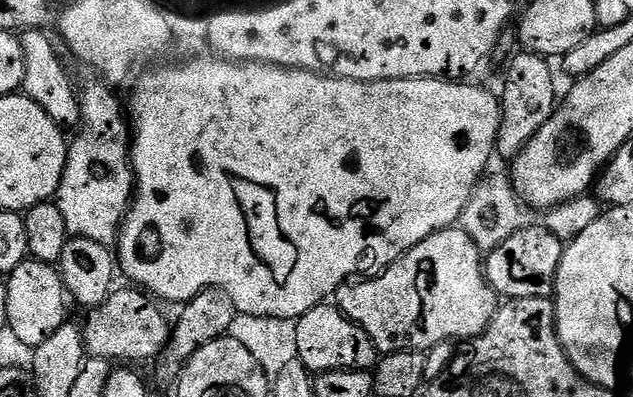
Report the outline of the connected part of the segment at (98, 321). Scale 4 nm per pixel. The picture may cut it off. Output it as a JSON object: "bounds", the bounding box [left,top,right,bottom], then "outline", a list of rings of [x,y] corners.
{"bounds":[82,286,171,362],"outline":[[[134,286],[119,287],[98,308],[85,313],[82,341],[87,357],[111,362],[134,362],[161,357],[170,341],[171,321],[157,308],[159,305],[145,291]]]}

